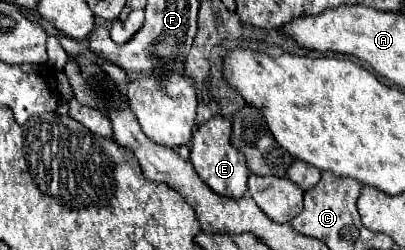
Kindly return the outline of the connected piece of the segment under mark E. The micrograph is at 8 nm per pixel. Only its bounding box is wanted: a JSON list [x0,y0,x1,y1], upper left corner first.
[191,116,249,198]

